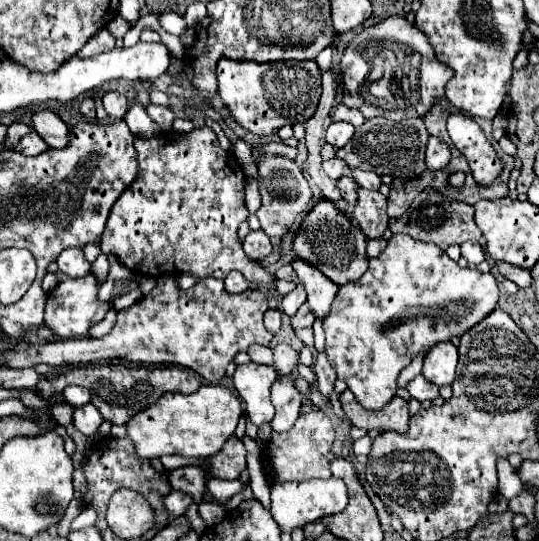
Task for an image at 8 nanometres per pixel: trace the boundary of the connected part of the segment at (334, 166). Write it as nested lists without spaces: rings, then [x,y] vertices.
[[[333,157],[333,159],[329,159],[329,161],[323,161],[323,169],[325,169],[325,173],[327,173],[331,179],[339,179],[341,175],[347,173],[347,163],[345,163],[343,159]]]

